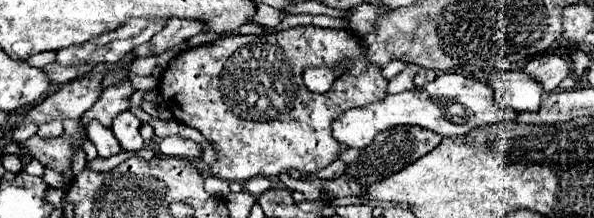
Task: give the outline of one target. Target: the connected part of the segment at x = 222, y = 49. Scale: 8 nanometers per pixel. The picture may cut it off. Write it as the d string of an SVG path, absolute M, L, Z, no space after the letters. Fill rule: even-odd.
M312 25L294 27L272 35L234 35L214 41L212 47L200 45L186 49L170 61L158 85L162 99L166 101L164 105L172 111L176 121L198 129L208 141L218 143L218 161L210 167L210 171L220 179L238 183L244 183L256 175L280 175L288 169L314 173L328 167L332 161L336 161L338 153L346 149L332 137L332 121L348 109L382 101L388 93L386 87L388 81L380 75L380 69L364 57L364 49L358 45L358 37L344 29L322 29ZM344 59L352 59L354 67L336 79L330 91L318 95L306 89L302 81L304 67L332 67Z

